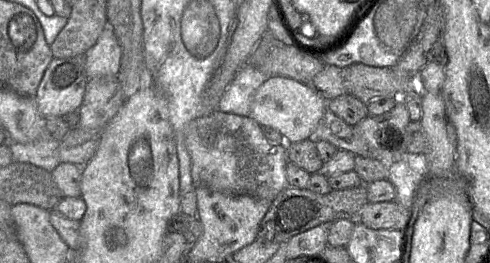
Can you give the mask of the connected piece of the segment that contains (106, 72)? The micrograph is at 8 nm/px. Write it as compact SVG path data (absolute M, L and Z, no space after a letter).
M110 27L101 33L97 42L86 51L85 56L88 79L118 76L122 48Z

